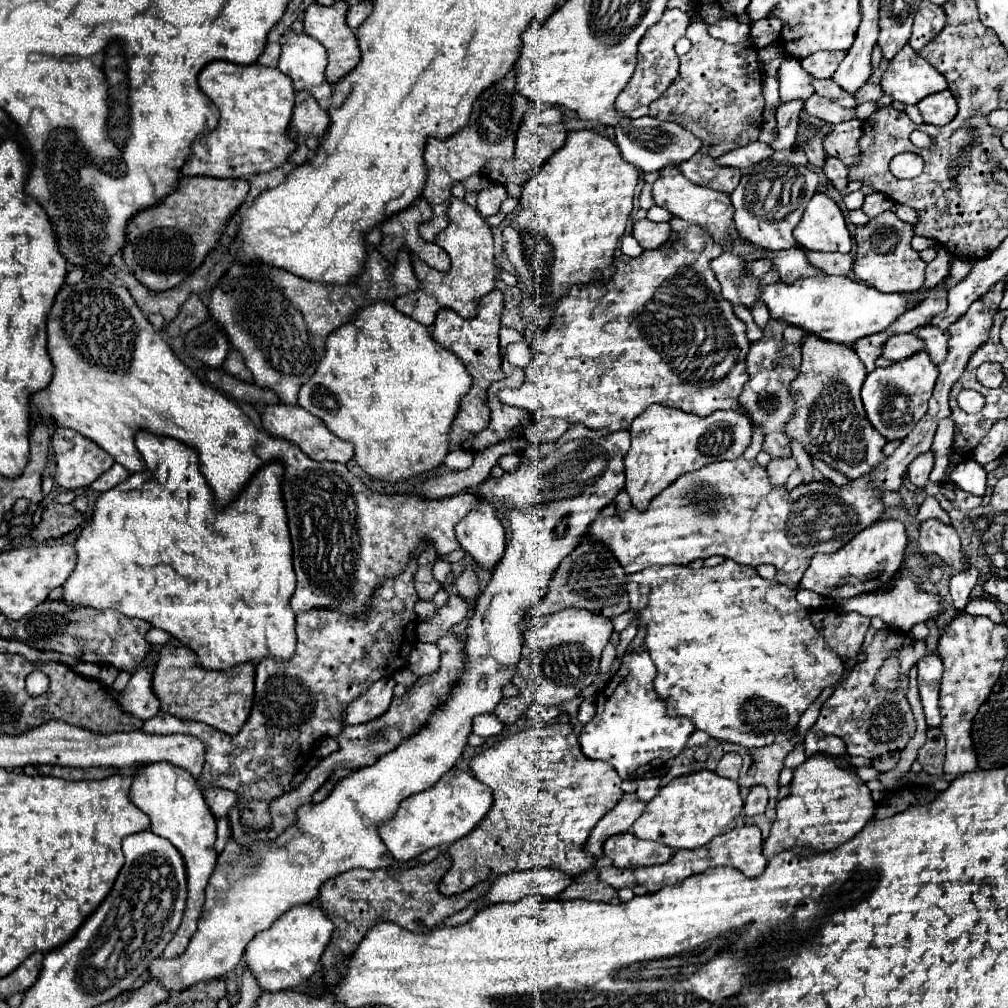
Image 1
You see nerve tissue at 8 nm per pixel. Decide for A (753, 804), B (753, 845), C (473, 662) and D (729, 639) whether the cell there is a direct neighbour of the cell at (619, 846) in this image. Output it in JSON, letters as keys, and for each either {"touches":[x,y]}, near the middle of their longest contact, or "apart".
{"A":"apart","B":{"touches":[655,864]},"C":"apart","D":"apart"}

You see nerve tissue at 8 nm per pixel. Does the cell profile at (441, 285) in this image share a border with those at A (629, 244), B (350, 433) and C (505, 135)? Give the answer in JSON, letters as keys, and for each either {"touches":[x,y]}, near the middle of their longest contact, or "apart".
{"A":"apart","B":{"touches":[410,317]},"C":{"touches":[448,219]}}

